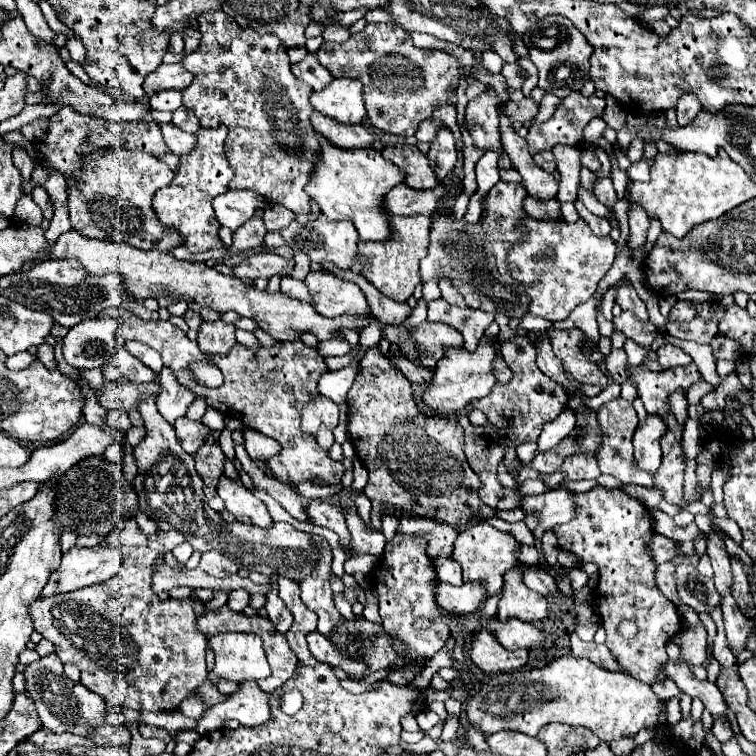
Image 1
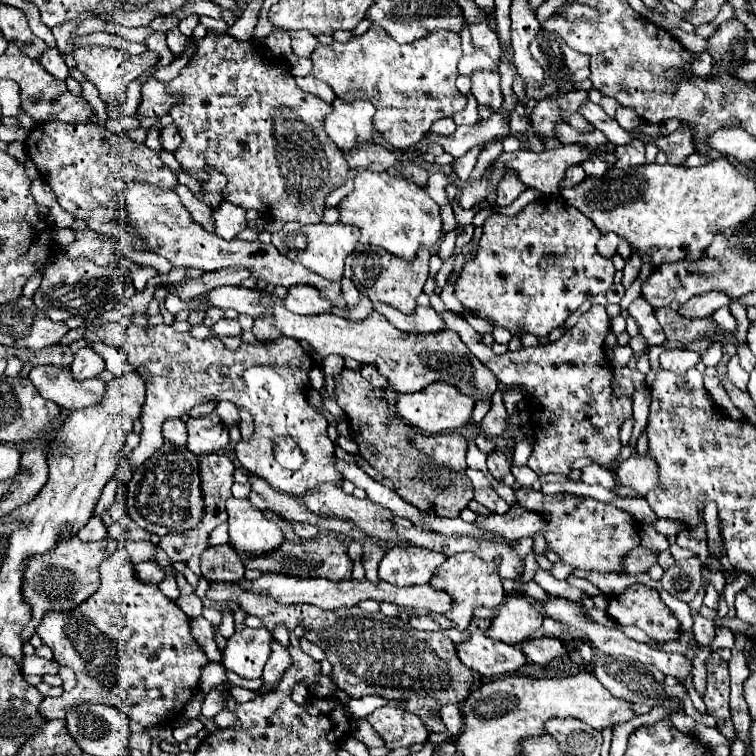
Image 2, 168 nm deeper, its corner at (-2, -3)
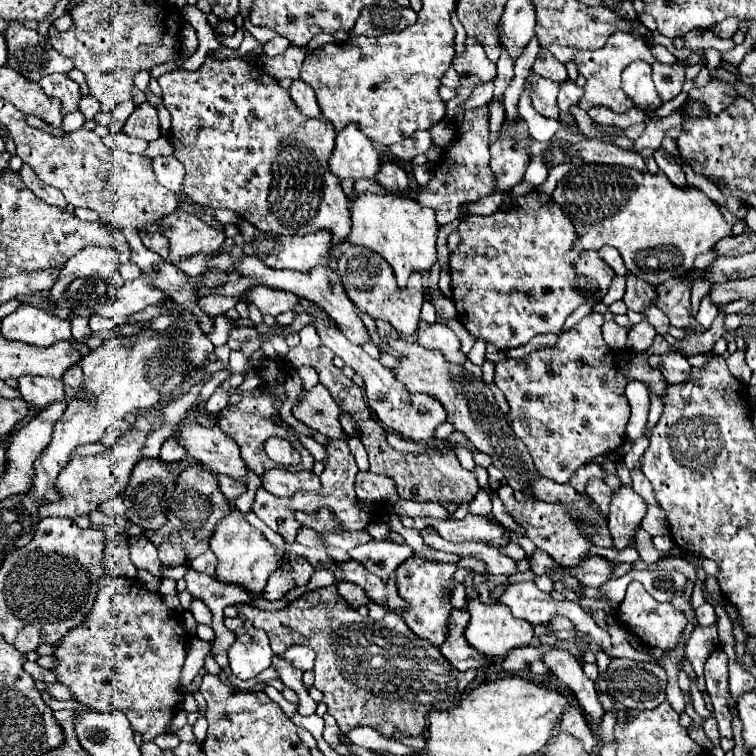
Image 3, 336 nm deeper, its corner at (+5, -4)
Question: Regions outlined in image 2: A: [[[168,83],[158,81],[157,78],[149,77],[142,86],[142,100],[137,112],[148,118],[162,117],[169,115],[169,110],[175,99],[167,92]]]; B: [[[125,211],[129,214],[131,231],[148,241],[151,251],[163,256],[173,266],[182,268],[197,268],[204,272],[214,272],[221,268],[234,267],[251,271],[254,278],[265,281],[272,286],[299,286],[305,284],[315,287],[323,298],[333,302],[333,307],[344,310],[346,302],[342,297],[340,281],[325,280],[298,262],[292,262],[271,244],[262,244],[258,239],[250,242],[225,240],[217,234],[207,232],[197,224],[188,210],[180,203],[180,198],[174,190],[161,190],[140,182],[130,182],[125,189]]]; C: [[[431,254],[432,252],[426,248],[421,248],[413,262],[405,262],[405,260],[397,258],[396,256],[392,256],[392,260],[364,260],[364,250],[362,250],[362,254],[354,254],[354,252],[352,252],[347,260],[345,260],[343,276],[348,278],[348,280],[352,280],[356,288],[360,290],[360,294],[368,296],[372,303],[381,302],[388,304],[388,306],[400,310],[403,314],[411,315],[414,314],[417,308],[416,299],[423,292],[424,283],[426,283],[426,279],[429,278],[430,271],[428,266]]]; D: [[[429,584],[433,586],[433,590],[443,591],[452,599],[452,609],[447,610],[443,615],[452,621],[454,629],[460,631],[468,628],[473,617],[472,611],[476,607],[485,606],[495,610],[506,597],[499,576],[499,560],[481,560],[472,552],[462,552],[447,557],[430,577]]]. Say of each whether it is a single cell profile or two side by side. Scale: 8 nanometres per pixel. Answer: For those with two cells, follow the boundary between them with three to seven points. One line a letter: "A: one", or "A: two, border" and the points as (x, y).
A: one
B: one
C: one
D: one

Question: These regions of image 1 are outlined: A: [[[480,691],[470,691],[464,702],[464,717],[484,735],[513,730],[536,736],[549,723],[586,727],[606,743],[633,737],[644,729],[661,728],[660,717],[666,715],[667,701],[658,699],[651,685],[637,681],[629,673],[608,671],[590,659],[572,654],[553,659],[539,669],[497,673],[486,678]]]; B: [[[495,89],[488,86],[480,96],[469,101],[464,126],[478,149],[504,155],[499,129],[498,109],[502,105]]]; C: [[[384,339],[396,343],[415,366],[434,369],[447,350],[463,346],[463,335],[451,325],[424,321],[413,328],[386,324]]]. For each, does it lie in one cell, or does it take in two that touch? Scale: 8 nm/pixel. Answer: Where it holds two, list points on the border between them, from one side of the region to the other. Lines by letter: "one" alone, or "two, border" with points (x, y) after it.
A: one
B: one
C: one

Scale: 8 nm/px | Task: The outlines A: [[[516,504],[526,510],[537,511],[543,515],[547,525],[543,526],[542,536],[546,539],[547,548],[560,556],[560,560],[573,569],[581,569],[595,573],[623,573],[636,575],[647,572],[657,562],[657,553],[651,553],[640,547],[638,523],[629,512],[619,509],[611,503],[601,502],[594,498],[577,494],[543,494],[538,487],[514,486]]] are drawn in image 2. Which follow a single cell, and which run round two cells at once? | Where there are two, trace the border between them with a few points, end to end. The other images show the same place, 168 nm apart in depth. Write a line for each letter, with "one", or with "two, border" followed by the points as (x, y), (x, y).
A: two, border (639, 547), (637, 546), (622, 561), (621, 572)

